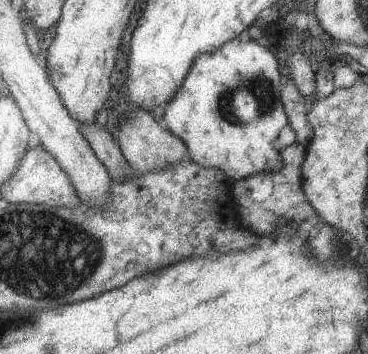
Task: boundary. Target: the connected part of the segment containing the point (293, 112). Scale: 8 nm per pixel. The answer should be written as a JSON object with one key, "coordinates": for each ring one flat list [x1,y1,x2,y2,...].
{"coordinates":[[289,73,285,85,280,89,280,100,287,115,289,127,295,132,294,143,306,146,312,136,312,127,306,118,308,101,299,93]]}

